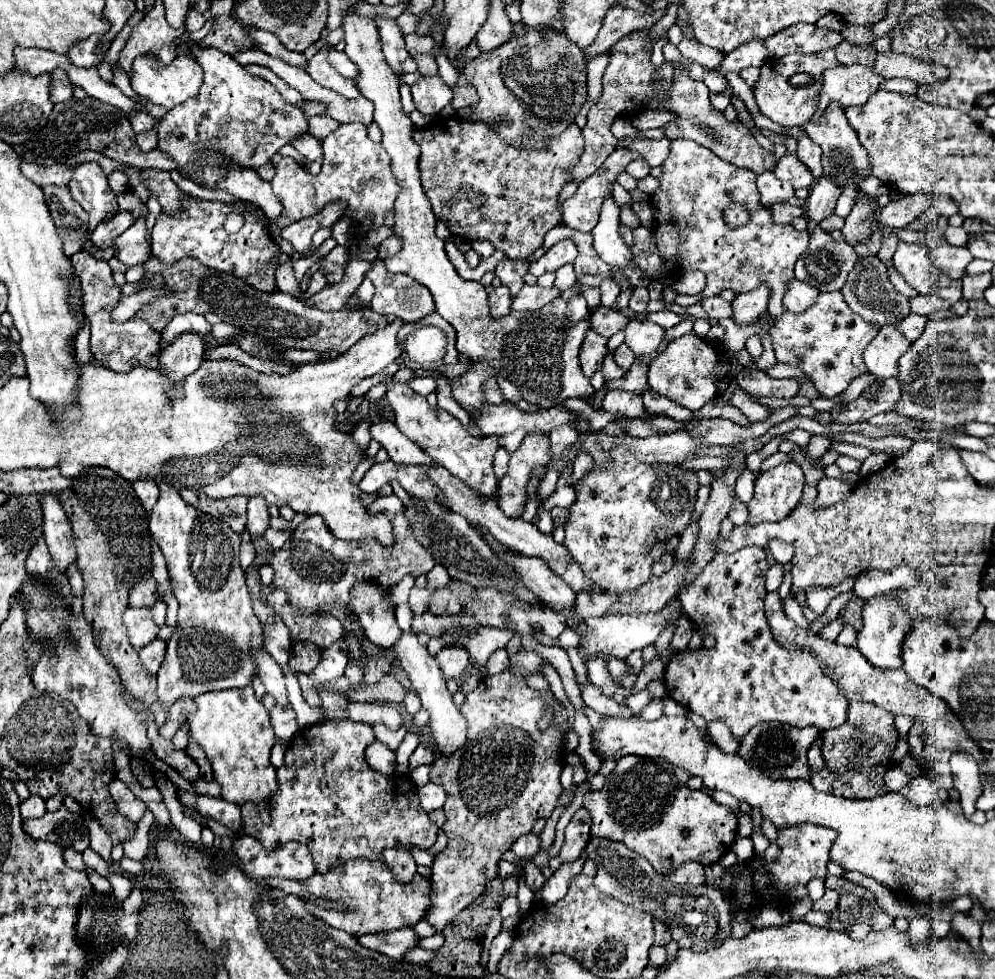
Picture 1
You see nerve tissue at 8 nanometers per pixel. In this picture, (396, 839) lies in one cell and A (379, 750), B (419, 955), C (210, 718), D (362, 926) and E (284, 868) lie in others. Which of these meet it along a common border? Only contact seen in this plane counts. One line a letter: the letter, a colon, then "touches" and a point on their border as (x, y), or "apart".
A: touches (372, 766)
B: apart
C: touches (268, 804)
D: touches (347, 861)
E: touches (282, 846)

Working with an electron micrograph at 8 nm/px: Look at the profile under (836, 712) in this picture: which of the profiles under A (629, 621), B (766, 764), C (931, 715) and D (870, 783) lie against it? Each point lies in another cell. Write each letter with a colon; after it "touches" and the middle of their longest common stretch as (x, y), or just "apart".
A: touches (681, 607)
B: touches (781, 722)
C: touches (801, 650)
D: touches (846, 711)

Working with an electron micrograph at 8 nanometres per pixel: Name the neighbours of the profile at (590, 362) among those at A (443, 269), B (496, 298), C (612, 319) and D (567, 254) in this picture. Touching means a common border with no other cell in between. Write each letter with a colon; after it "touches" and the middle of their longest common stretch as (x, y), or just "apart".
A: touches (578, 356)
B: apart
C: touches (599, 334)
D: apart

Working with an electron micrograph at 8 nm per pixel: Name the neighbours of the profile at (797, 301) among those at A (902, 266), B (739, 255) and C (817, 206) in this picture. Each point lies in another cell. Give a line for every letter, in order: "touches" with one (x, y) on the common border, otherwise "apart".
A: apart
B: touches (784, 294)
C: apart

